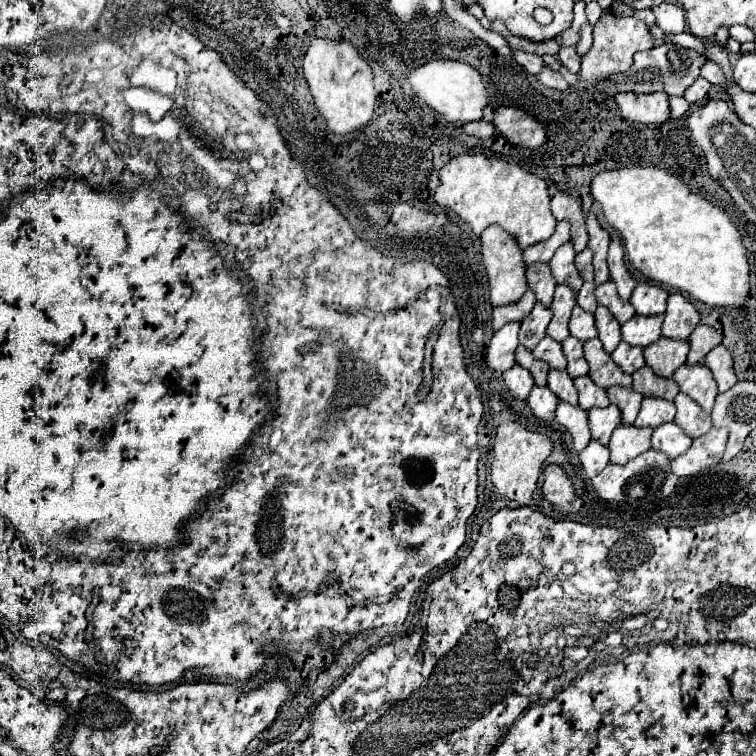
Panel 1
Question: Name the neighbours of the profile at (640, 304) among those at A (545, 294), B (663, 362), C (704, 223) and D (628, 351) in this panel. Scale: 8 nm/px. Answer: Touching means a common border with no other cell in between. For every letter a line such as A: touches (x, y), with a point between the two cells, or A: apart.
A: apart
B: apart
C: touches (654, 282)
D: apart

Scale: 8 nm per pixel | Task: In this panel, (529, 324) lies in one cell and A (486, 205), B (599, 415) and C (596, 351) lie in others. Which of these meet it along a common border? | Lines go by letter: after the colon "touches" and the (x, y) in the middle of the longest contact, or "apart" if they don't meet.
A: apart
B: apart
C: apart

